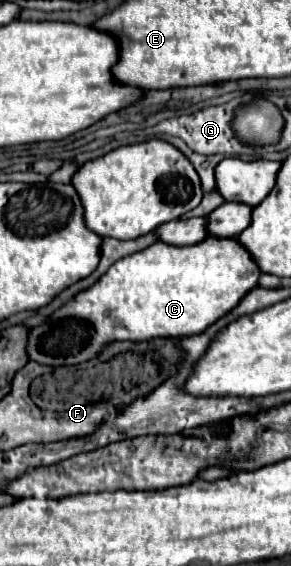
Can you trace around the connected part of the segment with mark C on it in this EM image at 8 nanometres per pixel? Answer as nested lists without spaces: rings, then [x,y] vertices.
[[[209,236],[207,240],[193,246],[171,246],[165,242],[155,242],[147,250],[131,254],[123,258],[123,262],[111,266],[105,278],[99,278],[99,282],[93,288],[79,292],[67,306],[49,316],[51,320],[49,324],[43,326],[43,334],[33,332],[29,338],[27,346],[29,360],[49,366],[79,364],[99,354],[105,342],[113,340],[143,342],[159,336],[171,338],[171,336],[193,336],[205,332],[211,324],[215,324],[231,308],[235,308],[237,302],[241,302],[241,298],[247,292],[251,292],[257,286],[261,274],[263,272],[259,272],[259,266],[255,266],[251,254],[235,238]]]

